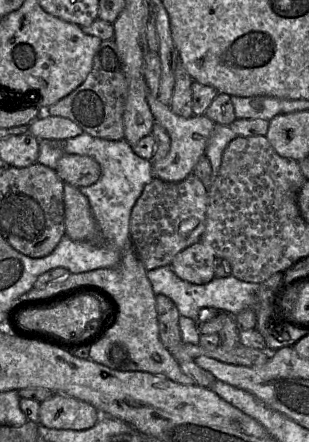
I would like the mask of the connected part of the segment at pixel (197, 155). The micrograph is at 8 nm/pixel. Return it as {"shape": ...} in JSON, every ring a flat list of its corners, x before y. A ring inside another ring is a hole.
{"shape":[[148,91,147,101,155,122,159,123,170,136,170,150,160,161,152,164,154,177,165,182,180,182,187,178,192,172,199,159,205,154,208,139,214,129,215,122,205,114,193,115,184,118,176,115,170,105,163,104,158,97]]}

